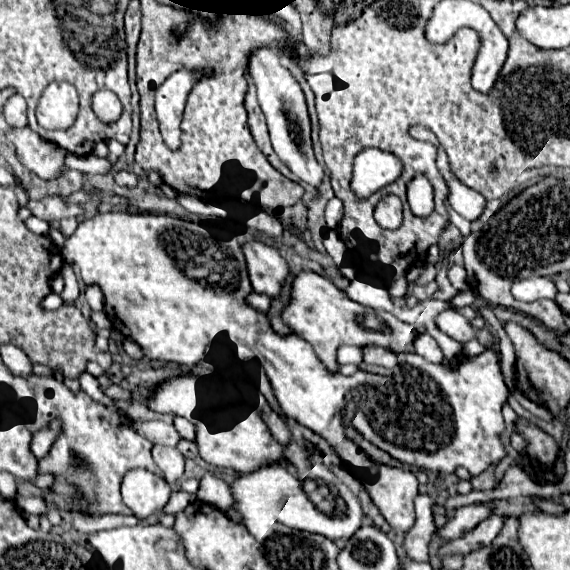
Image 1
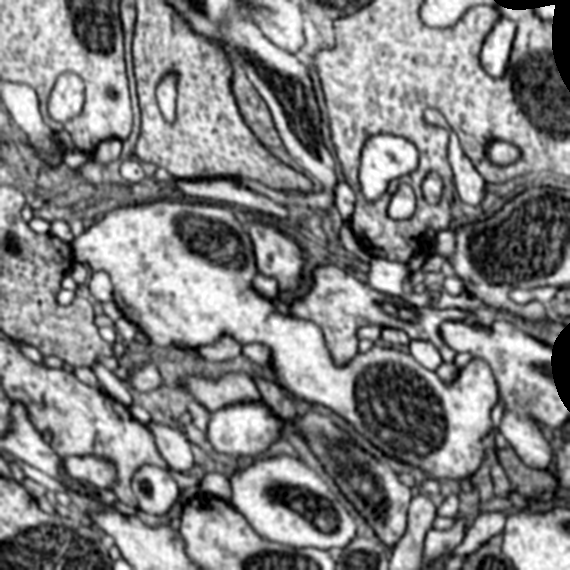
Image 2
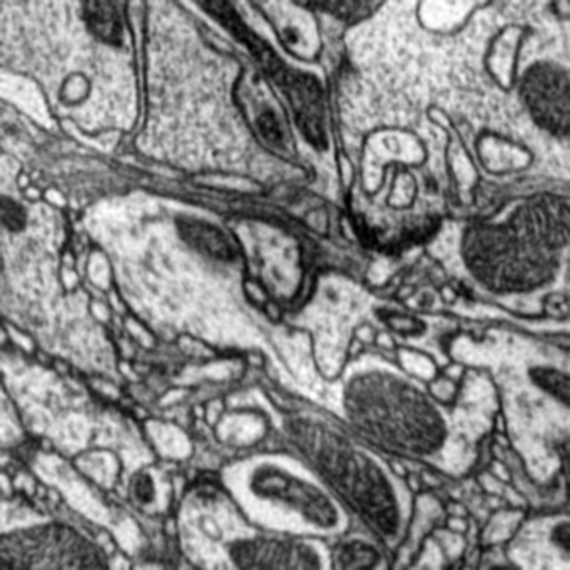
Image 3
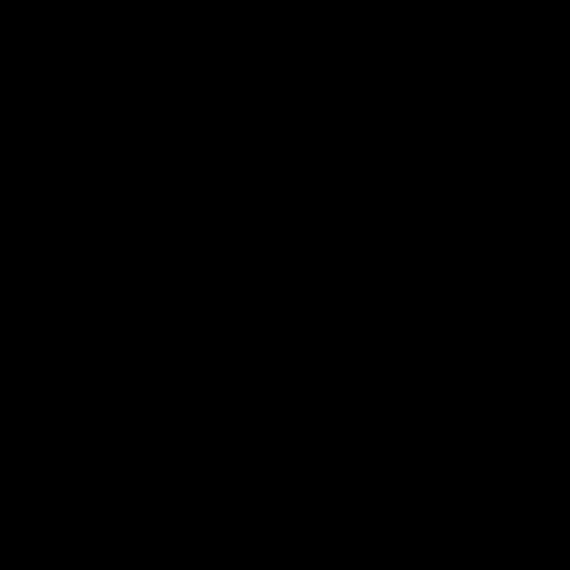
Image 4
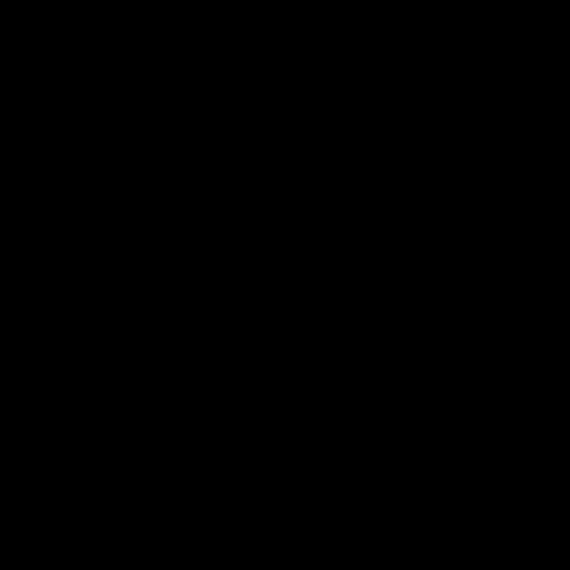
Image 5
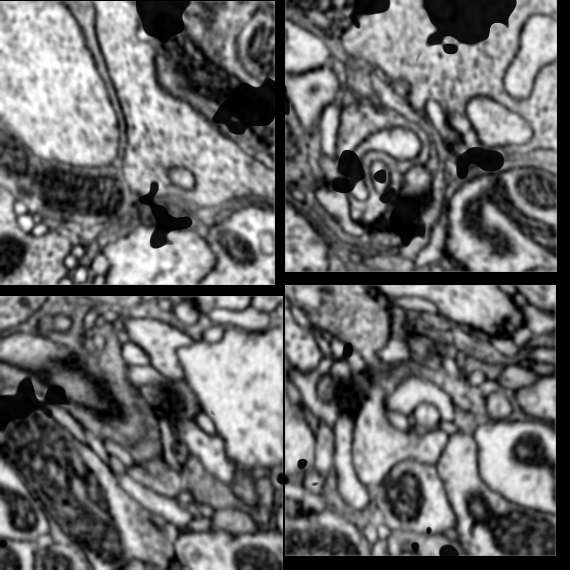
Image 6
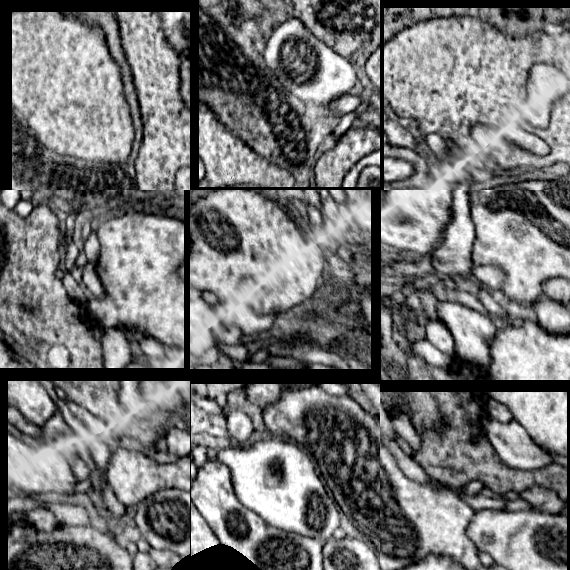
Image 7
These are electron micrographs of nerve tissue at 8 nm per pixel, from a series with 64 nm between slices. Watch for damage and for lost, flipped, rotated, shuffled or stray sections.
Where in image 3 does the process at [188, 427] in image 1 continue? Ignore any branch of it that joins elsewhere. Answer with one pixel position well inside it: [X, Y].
[215, 408]

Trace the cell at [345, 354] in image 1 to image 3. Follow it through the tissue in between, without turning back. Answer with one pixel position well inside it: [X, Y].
[366, 334]

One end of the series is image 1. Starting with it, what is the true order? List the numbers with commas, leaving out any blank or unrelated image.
1, 2, 3, 6, 7

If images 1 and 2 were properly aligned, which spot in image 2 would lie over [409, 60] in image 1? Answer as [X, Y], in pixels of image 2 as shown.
[414, 42]

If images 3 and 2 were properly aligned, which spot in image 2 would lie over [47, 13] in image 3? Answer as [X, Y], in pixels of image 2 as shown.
[38, 14]

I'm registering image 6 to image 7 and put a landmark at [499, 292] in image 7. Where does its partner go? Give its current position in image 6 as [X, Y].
[204, 310]

